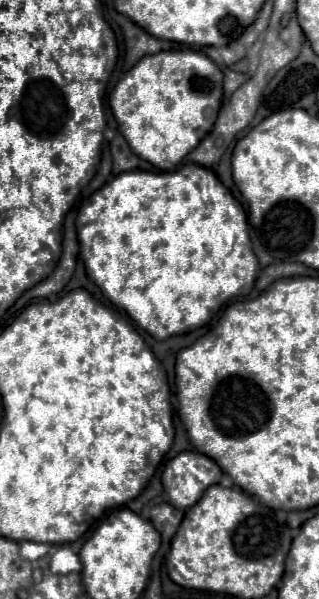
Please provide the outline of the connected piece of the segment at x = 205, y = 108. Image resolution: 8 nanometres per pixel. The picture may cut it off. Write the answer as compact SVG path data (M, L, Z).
M160 51L158 55L146 55L126 73L126 77L114 87L110 95L110 107L118 121L120 133L132 151L164 171L174 169L182 157L186 157L204 139L216 121L220 101L222 73L210 57L198 51Z

